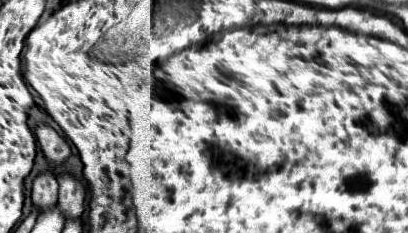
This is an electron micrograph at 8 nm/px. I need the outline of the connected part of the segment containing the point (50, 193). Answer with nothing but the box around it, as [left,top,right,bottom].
[33,171,57,211]

